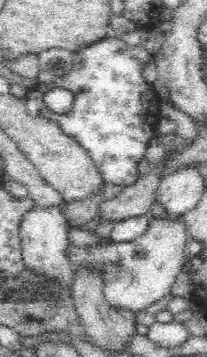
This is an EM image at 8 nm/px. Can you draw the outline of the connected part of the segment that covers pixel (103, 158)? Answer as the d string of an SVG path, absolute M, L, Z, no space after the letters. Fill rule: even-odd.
M111 33L105 39L101 39L99 43L73 53L72 57L74 59L73 70L63 75L62 78L55 79L54 83L56 87L71 91L73 94L72 106L63 113L51 111L45 105L43 96L45 92L51 91L53 86L45 87L41 83L35 88L29 89L26 97L22 99L27 115L33 119L40 117L41 119L54 121L64 135L74 139L87 152L106 184L113 183L113 185L129 187L140 177L137 165L145 157L149 141L155 137L157 123L160 116L162 116L162 101L159 94L153 87L154 85L147 83L145 77L143 77L143 69L149 63L154 64L155 56L148 50L146 51L140 44L128 45L123 40L113 37Z

